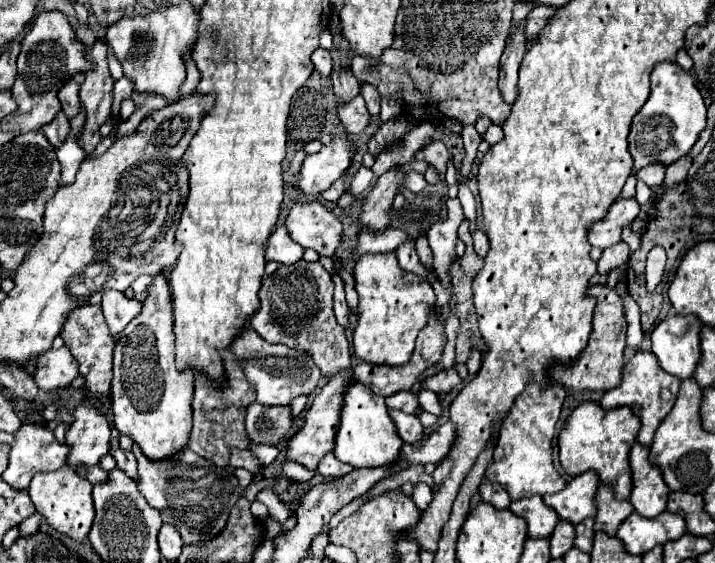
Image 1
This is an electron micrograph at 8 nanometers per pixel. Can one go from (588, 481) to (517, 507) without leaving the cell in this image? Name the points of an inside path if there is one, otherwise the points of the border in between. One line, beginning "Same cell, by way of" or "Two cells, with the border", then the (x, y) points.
Two cells, with the border (543, 497), (544, 503), (548, 504), (548, 507), (551, 507), (552, 511), (555, 511), (556, 515), (559, 515), (560, 519)

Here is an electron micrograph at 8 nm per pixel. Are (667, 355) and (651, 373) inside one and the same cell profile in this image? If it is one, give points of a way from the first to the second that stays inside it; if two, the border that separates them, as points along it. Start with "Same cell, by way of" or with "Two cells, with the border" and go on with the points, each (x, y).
Two cells, with the border (652, 351), (659, 361), (660, 367), (665, 372), (677, 376), (682, 381)

